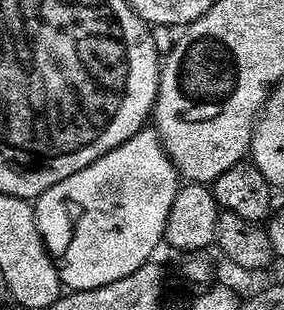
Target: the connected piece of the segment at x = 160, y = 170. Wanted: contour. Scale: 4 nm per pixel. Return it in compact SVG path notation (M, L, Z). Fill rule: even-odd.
M143 128L124 140L124 144L112 148L112 152L88 164L88 168L72 172L68 180L60 180L60 184L52 184L52 188L45 190L33 203L34 219L63 287L70 292L100 288L112 284L112 280L132 276L136 268L151 261L155 257L154 249L163 245L168 208L172 208L179 185L178 169L162 147L158 131Z

